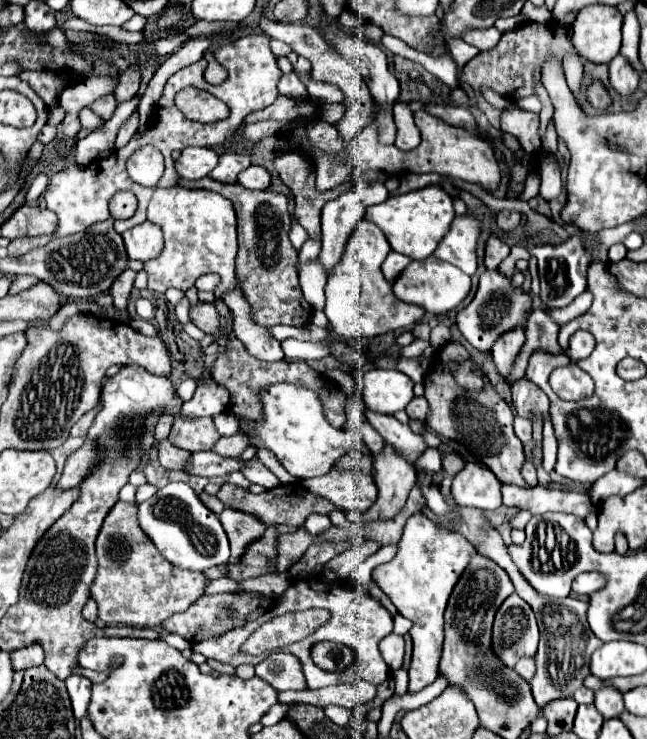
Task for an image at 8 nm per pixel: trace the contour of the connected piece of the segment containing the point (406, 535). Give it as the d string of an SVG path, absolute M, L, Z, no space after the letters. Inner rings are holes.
M413 515L404 527L401 541L397 543L395 557L390 562L378 565L372 572L372 579L393 601L397 611L403 617L413 621L413 627L409 631L413 637L413 659L409 667L409 691L411 693L417 693L423 687L431 685L439 675L439 659L441 659L441 647L443 647L443 611L447 607L447 599L451 595L451 589L455 587L455 581L461 577L463 569L467 567L467 561L471 559L471 553L475 553L475 549L461 533L447 533L439 529L425 515Z

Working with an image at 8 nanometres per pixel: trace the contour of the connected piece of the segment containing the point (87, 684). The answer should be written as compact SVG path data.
M71 675L65 679L65 685L71 699L73 715L77 721L81 721L87 715L87 707L91 701L91 681L81 675Z

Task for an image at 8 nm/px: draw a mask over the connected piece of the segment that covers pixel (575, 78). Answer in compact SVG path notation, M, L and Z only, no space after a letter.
M567 55L563 61L565 67L565 77L567 77L567 85L569 89L577 95L581 91L581 77L583 77L583 61L577 59L575 55Z

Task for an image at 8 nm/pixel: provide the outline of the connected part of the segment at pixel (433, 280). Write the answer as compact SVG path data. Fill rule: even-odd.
M427 257L425 261L411 261L393 283L393 293L397 299L419 305L433 315L441 315L459 307L459 303L467 297L469 289L471 277L467 273L463 273L453 265L447 265L445 261L435 261L435 257Z

